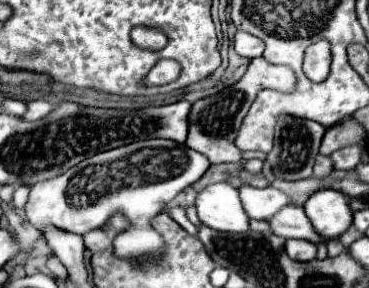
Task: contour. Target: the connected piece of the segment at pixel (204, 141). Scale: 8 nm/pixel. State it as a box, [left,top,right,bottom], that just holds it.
[186,57,296,163]

